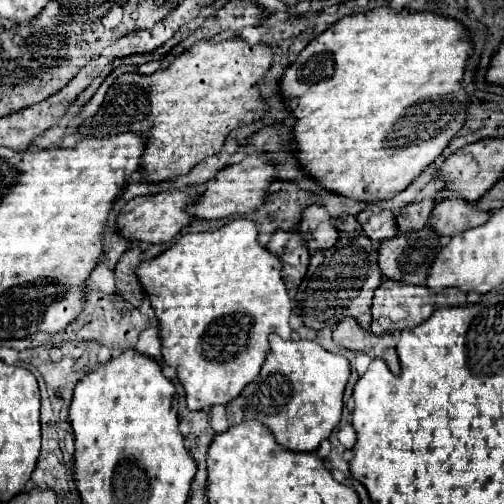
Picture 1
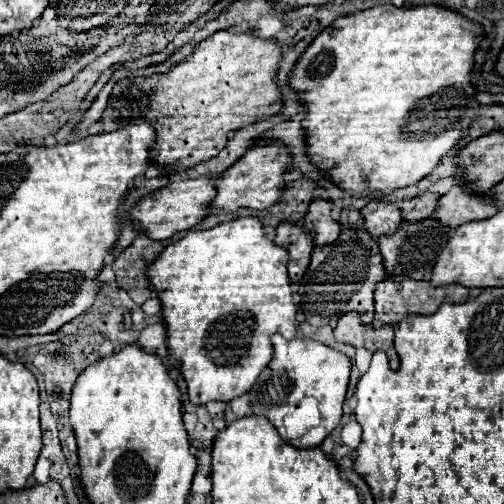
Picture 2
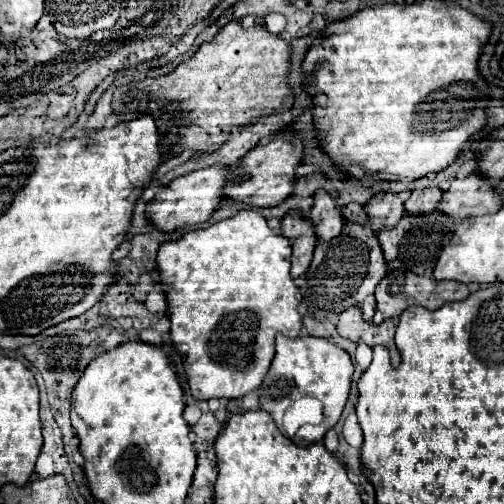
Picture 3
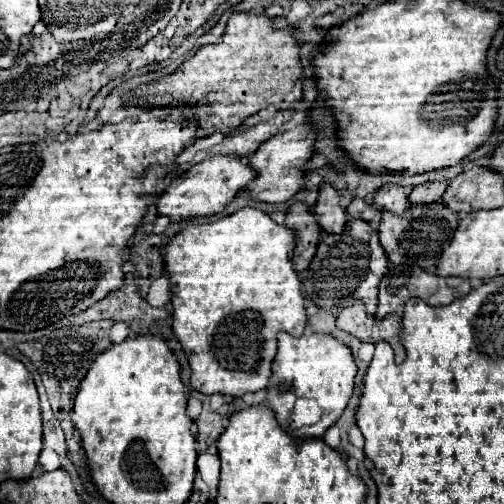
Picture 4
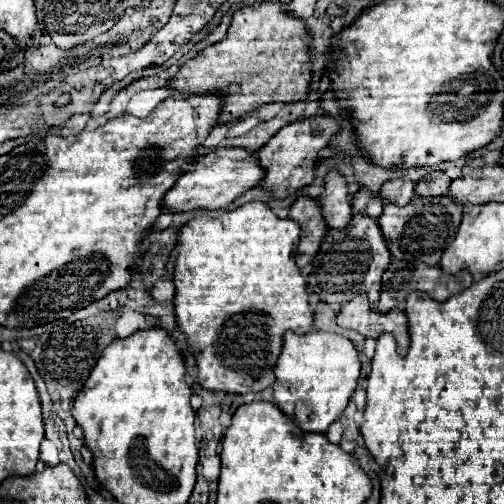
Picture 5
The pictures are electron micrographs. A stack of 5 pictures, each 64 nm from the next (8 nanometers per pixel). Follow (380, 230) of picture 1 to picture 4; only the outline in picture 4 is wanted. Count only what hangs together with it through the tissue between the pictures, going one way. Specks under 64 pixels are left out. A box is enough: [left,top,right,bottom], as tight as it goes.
[372,184,408,214]

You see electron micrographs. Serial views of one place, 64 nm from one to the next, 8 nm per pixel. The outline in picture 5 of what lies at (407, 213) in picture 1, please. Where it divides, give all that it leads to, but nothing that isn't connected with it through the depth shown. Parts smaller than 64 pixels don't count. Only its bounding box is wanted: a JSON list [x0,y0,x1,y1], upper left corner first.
[414,172,450,196]

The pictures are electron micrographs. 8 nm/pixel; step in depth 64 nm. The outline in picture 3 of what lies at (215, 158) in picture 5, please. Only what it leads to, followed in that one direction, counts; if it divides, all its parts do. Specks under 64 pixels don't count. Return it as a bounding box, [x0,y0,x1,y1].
[146,166,234,232]

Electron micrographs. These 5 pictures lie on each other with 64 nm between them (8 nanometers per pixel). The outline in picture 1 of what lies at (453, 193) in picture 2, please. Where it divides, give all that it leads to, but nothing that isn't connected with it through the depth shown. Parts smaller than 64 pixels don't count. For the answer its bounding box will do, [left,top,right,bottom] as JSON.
[430,198,490,236]

